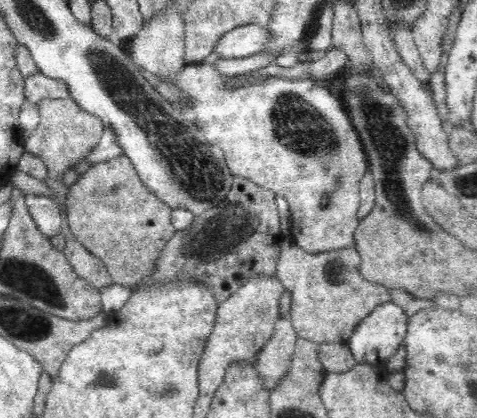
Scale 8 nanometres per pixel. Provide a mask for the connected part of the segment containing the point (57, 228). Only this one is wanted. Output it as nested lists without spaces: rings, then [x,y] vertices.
[[[25,195],[25,203],[38,229],[51,238],[61,232],[61,210],[57,202],[44,195]]]

